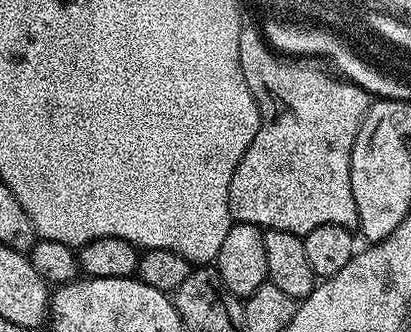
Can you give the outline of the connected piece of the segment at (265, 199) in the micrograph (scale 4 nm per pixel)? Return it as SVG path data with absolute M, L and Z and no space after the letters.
M243 27L239 35L239 53L241 54L241 74L245 74L245 82L257 102L259 129L249 146L249 150L245 150L237 170L233 170L233 182L229 182L229 210L231 211L232 221L240 224L256 224L257 227L264 230L268 228L285 230L302 237L307 236L309 230L317 230L317 226L329 226L330 224L333 226L345 226L352 230L358 229L357 202L353 202L353 186L349 178L349 170L351 169L353 142L357 138L357 130L361 130L361 122L364 114L369 110L373 99L372 95L365 91L361 85L355 85L351 80L340 78L335 74L330 76L325 69L318 68L315 65L318 63L312 62L310 59L280 56L280 53L267 44L262 31L258 27Z

